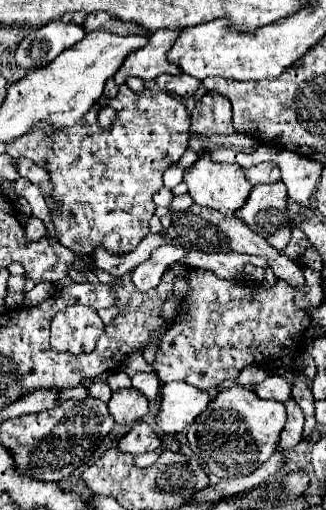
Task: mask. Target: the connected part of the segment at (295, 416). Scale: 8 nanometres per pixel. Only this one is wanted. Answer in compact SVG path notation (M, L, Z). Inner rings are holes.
M289 399L285 403L287 409L287 423L281 431L281 443L279 443L279 451L281 449L289 449L293 445L297 445L301 441L301 429L303 429L303 411L293 403L293 399Z

